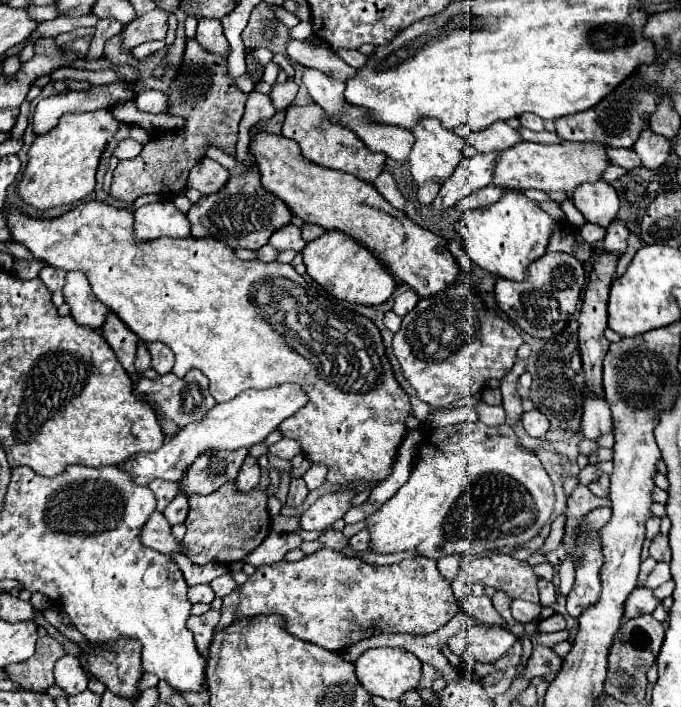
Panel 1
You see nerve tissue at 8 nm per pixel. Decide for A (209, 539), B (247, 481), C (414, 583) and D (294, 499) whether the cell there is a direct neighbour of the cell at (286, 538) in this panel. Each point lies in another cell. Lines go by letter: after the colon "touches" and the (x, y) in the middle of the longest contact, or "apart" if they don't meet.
A: touches (257, 545)
B: apart
C: touches (271, 563)
D: apart

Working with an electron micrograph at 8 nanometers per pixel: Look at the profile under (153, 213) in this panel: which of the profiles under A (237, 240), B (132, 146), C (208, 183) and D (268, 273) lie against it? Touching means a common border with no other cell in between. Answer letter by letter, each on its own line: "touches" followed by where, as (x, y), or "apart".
A: touches (189, 223)
B: apart
C: apart
D: touches (151, 240)

